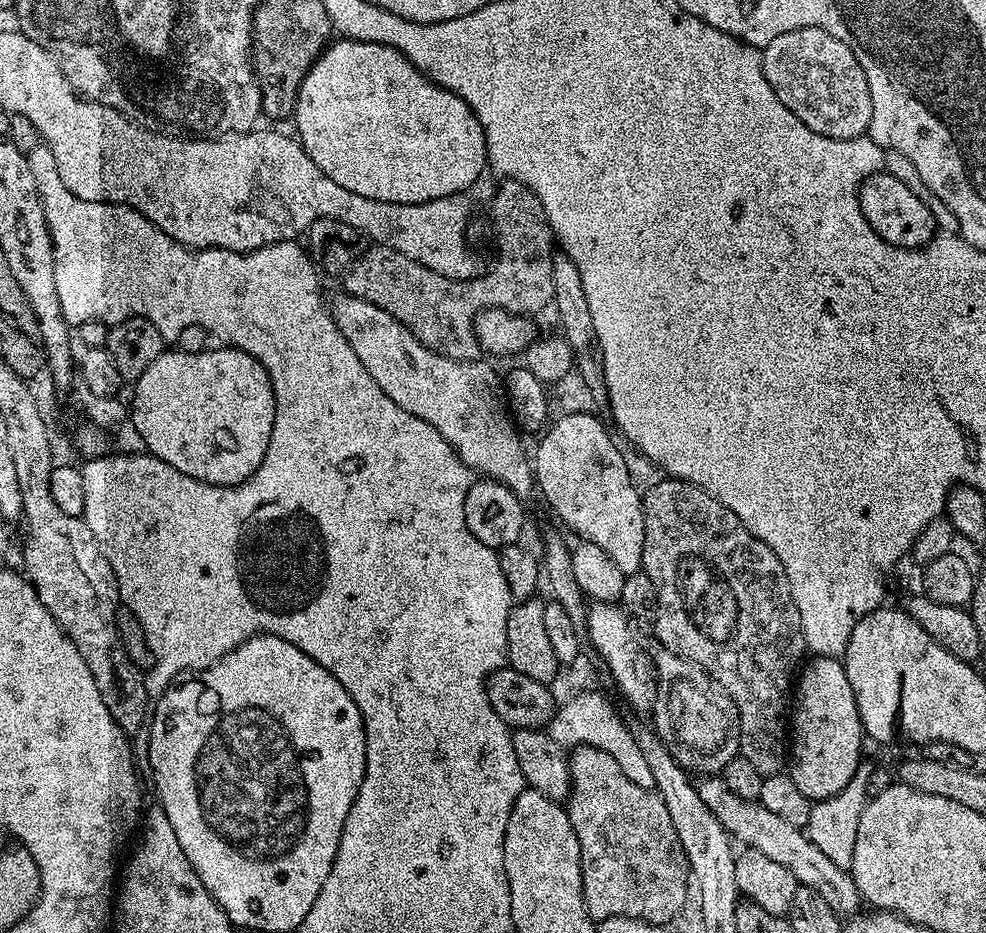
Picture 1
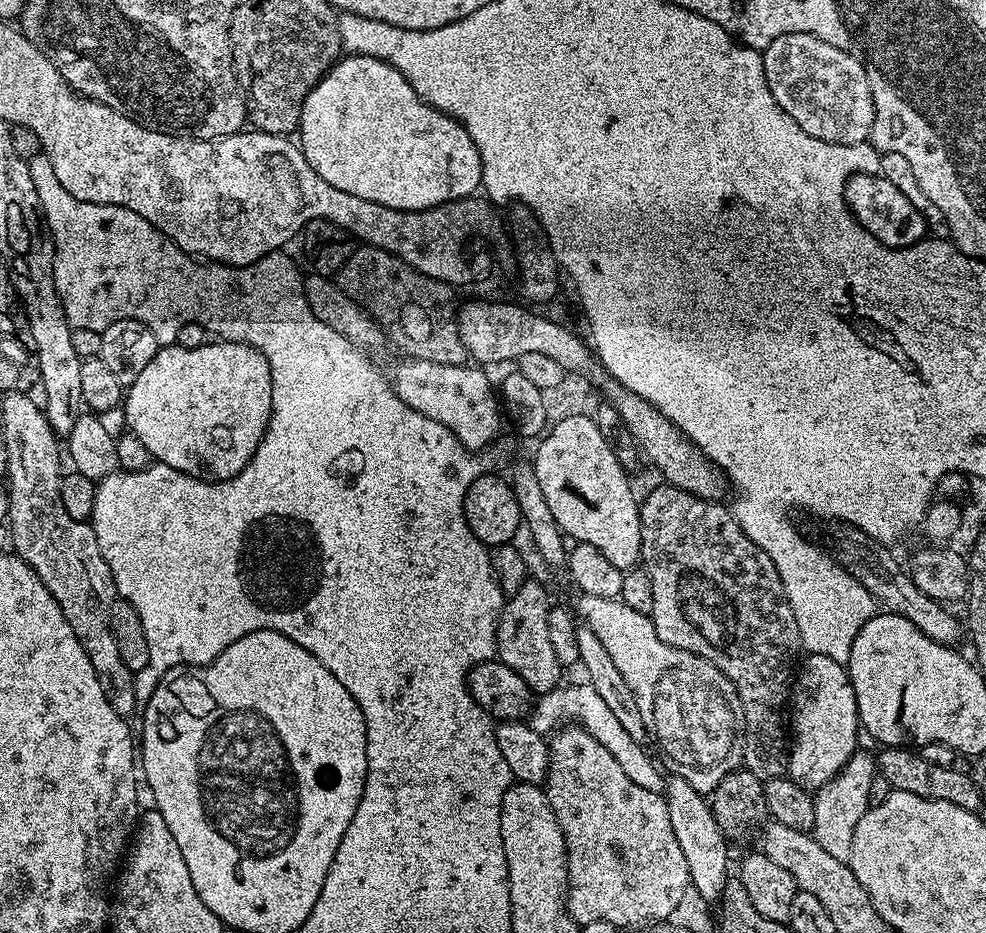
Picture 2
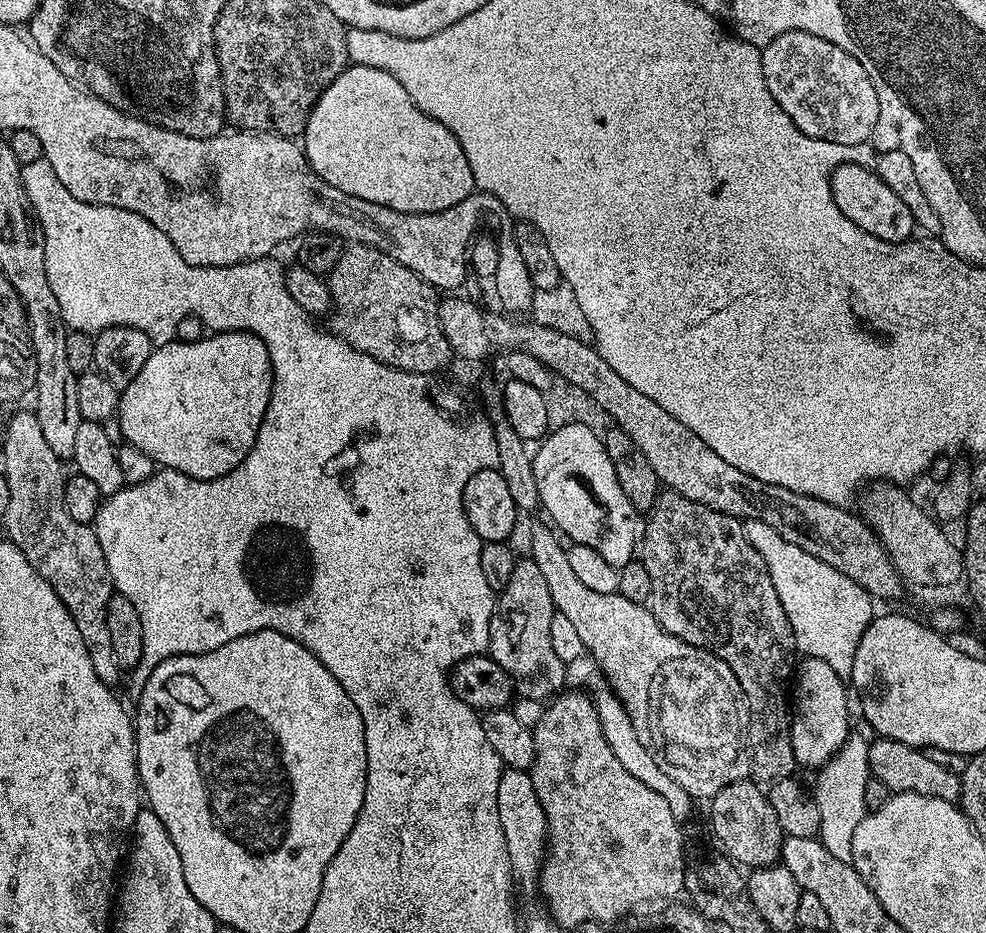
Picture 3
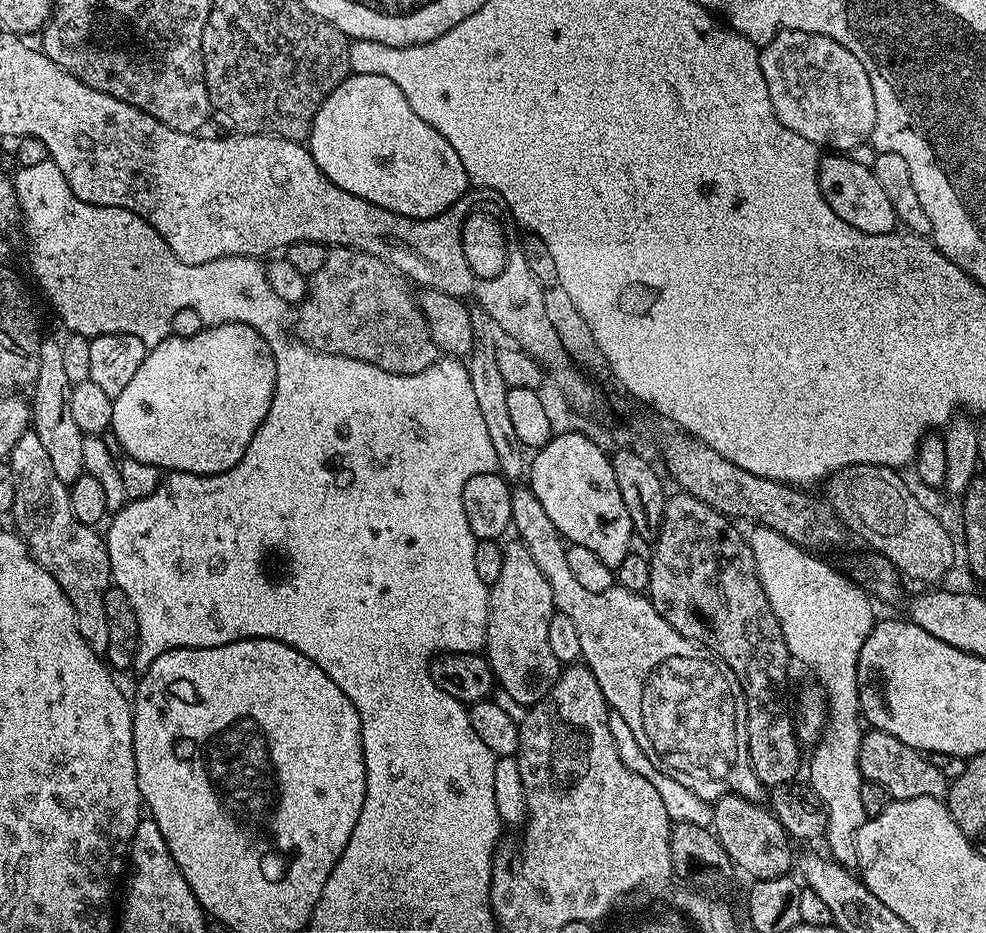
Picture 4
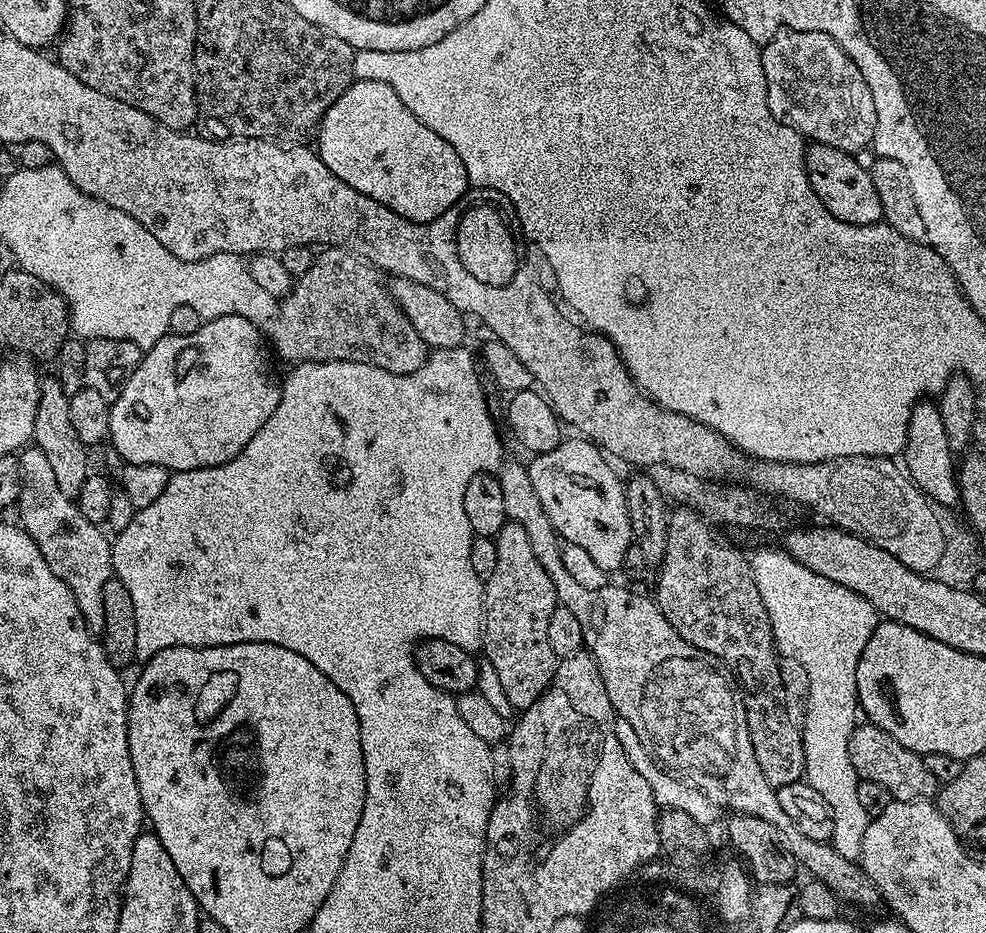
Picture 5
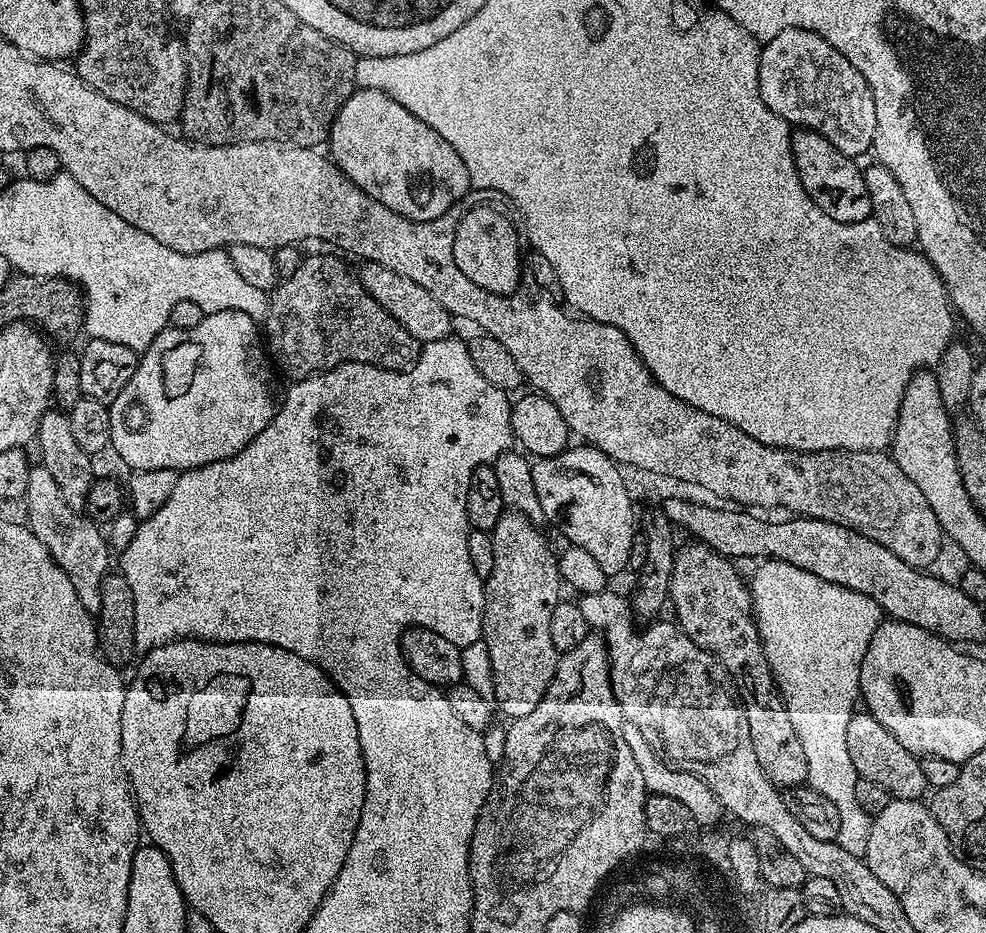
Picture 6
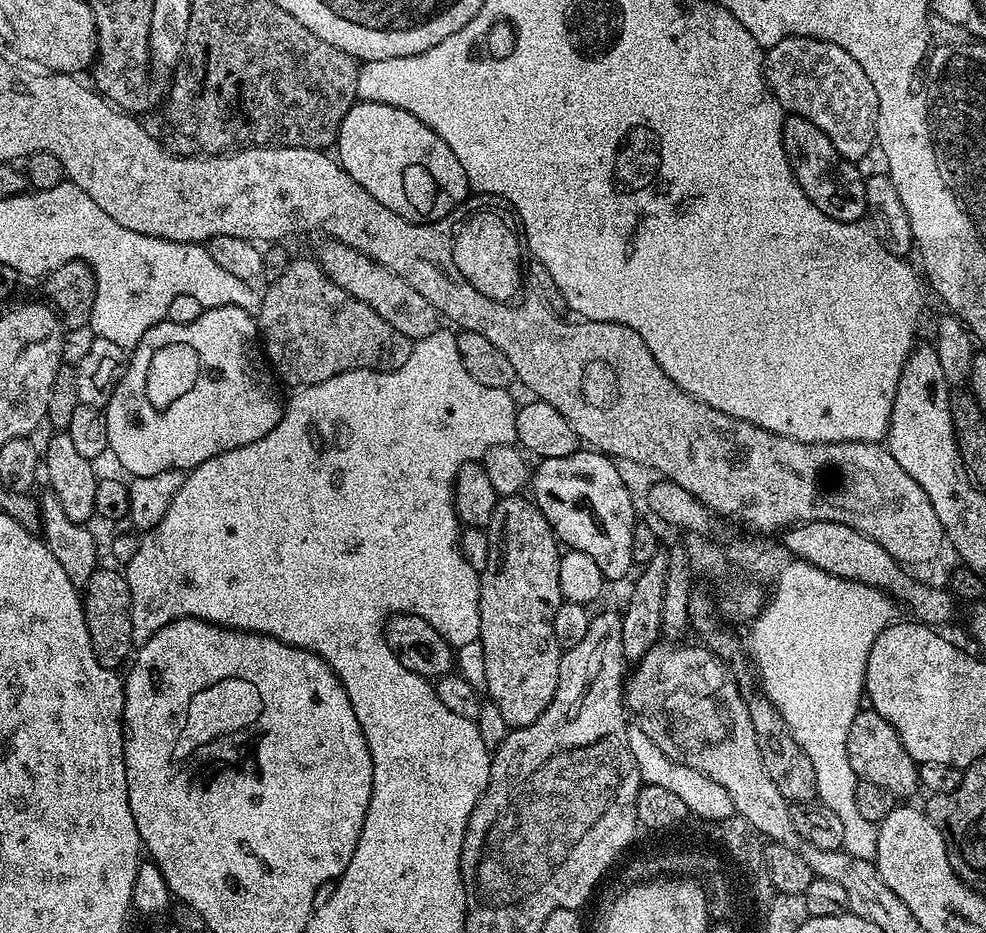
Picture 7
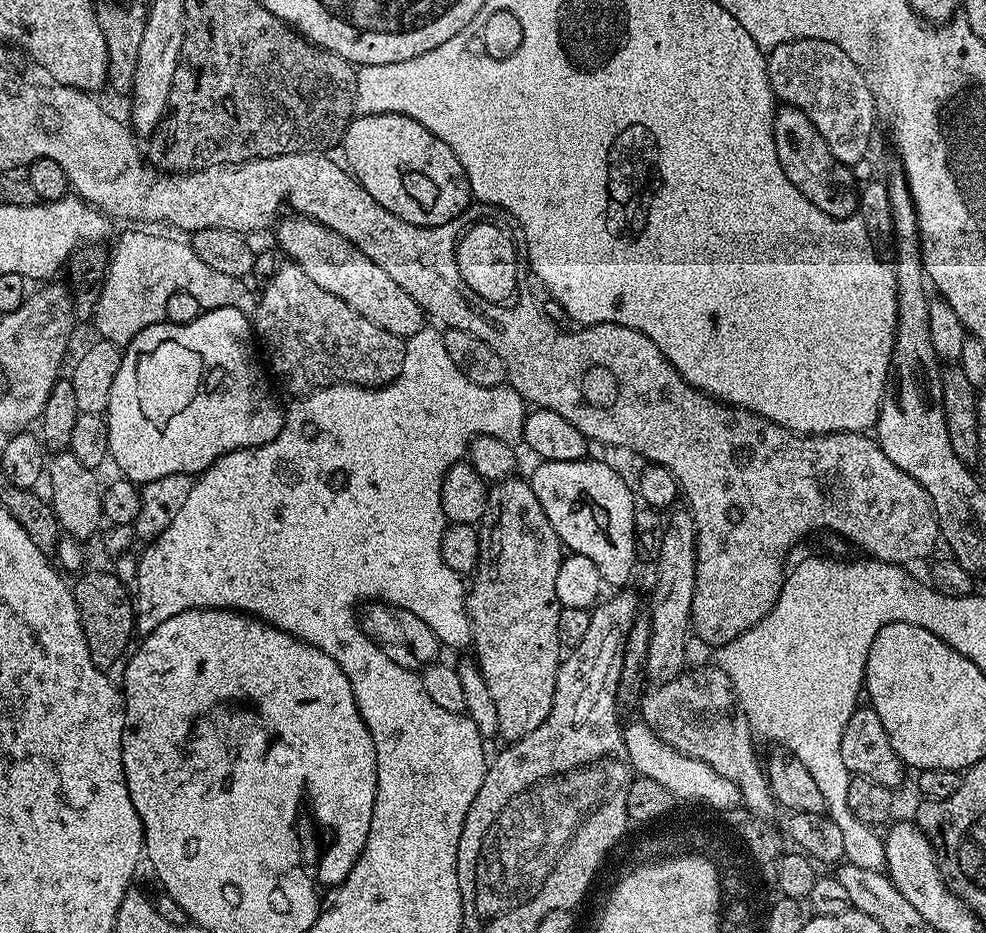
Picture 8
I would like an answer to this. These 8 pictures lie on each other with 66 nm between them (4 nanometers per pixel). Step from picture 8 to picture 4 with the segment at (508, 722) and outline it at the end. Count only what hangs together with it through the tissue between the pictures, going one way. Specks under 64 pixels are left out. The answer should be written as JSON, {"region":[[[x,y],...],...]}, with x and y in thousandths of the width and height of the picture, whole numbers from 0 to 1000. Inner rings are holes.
{"region":[[[526,581],[511,587],[509,615],[497,627],[493,702],[504,734],[523,755],[539,757],[556,742],[567,727],[570,713],[558,697],[558,662],[561,658],[558,624],[542,603],[538,589]]]}

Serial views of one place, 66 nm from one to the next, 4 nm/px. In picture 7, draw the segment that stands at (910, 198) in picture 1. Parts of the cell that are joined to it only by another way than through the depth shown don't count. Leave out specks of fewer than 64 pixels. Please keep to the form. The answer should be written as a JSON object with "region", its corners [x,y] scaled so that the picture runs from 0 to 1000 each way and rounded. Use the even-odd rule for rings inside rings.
{"region":[[[799,122],[794,125],[792,148],[793,156],[796,158],[797,169],[800,171],[801,182],[808,193],[809,199],[817,206],[817,210],[834,225],[835,229],[856,239],[866,239],[877,235],[879,225],[877,190],[875,188],[872,189],[871,179],[867,175],[855,168],[846,159],[842,148],[830,135],[815,125]]]}

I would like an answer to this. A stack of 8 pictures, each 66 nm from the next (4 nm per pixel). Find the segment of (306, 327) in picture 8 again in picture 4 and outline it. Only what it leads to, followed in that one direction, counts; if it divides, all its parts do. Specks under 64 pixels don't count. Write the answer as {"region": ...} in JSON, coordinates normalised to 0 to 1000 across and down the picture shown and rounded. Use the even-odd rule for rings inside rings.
{"region":[[[338,265],[327,289],[316,295],[312,302],[312,317],[299,331],[300,339],[312,346],[312,353],[303,357],[302,364],[320,377],[359,384],[375,388],[396,401],[414,401],[414,322],[420,316],[415,301],[397,287],[389,279],[365,270],[361,266]]]}

